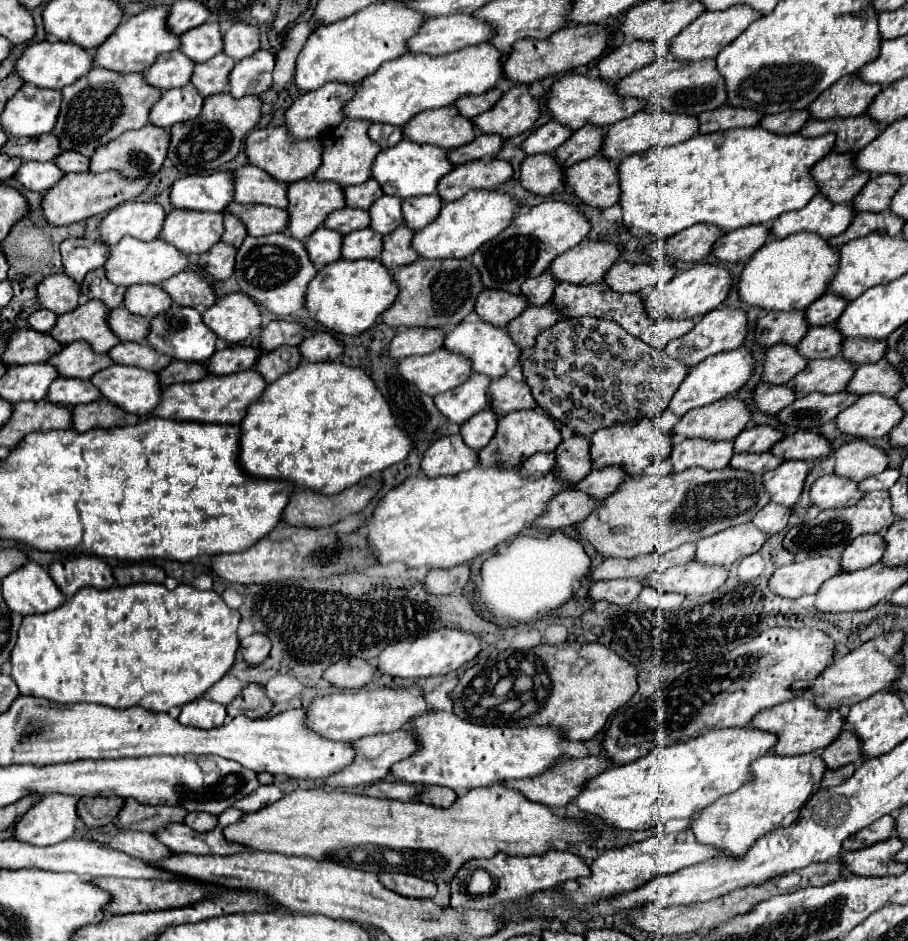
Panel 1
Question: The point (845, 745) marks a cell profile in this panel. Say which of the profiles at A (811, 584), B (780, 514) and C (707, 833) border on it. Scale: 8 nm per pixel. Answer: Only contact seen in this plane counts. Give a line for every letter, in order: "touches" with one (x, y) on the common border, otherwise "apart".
A: apart
B: apart
C: touches (823, 760)

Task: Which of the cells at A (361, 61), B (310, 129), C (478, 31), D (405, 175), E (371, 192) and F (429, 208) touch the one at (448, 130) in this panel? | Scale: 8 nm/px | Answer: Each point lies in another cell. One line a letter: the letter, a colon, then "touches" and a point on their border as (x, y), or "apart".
A: apart
B: apart
C: apart
D: touches (424, 144)
E: apart
F: apart

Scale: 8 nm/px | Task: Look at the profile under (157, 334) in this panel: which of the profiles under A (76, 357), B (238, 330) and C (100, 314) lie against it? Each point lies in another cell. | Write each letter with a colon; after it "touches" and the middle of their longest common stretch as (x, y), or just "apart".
A: apart
B: touches (207, 326)
C: apart

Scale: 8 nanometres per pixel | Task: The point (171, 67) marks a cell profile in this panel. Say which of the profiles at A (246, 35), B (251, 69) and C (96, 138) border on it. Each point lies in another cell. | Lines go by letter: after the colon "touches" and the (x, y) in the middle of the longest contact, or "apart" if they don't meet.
A: apart
B: apart
C: touches (150, 85)

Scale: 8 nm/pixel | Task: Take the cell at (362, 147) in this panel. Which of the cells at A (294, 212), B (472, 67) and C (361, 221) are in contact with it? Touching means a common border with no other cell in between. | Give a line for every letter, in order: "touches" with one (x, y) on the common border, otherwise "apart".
A: touches (327, 181)
B: touches (357, 119)
C: apart

